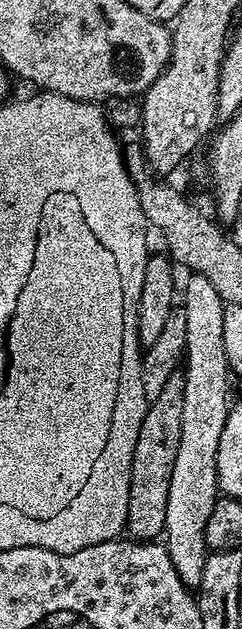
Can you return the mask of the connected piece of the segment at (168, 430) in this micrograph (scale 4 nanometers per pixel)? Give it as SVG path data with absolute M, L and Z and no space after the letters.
M179 369L173 371L159 395L150 398L139 427L131 465L131 479L128 480L126 521L128 534L136 540L156 540L164 532L168 488L171 485L171 472L175 467L175 456L179 451L182 431L184 386L184 372Z

